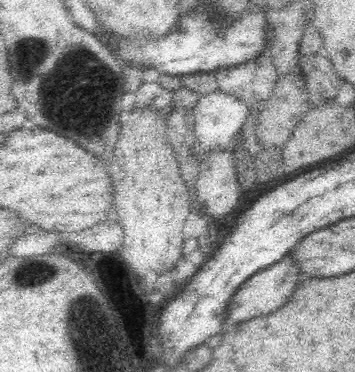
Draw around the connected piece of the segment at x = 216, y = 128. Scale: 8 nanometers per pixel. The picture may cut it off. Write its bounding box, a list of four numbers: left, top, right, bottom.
[192,90,250,156]

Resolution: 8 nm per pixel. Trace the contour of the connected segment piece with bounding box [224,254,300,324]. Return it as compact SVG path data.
M289 255L284 256L282 260L276 261L266 268L260 269L239 286L239 289L231 296L229 305L224 312L225 322L238 324L256 319L257 316L264 316L269 312L274 312L288 300L288 297L300 282L300 269Z

